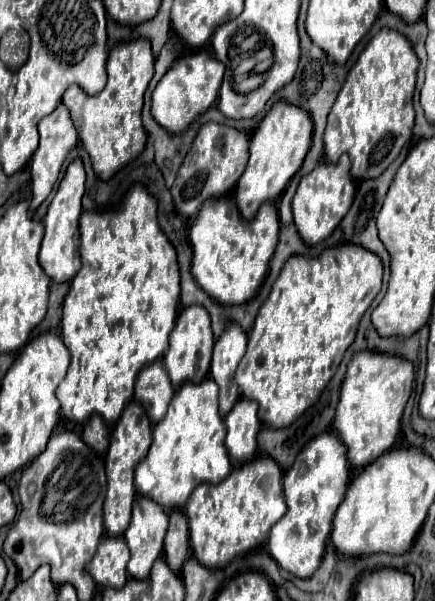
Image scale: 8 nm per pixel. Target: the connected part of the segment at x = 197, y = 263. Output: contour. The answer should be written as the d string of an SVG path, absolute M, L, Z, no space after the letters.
M222 197L220 201L212 201L212 205L204 205L200 209L200 217L192 221L190 227L190 243L192 243L192 277L198 285L218 303L238 305L246 303L254 297L256 289L264 281L268 271L268 261L278 243L278 213L274 203L266 201L254 221L242 221L232 197Z

